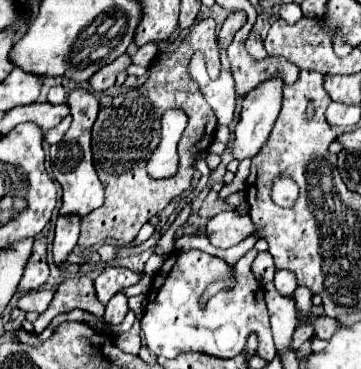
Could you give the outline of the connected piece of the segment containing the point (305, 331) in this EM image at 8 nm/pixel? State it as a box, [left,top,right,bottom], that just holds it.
[290,323,314,350]

